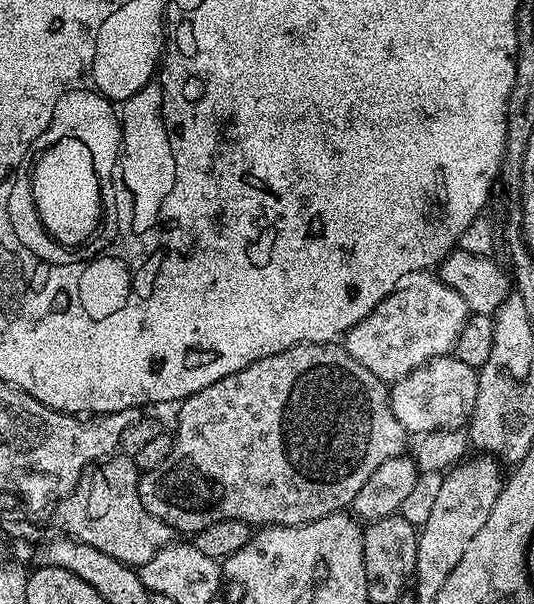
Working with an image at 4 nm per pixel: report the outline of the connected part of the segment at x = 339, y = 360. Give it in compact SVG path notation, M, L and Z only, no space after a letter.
M339 342L330 343L299 343L282 353L274 353L270 357L262 357L246 369L238 369L238 373L230 373L214 385L206 385L198 393L194 393L190 401L183 404L180 411L180 439L173 442L172 451L154 469L143 472L140 476L138 493L146 513L158 517L173 532L184 537L195 536L197 531L204 531L210 525L220 523L224 519L239 519L249 525L275 525L278 527L300 527L315 519L326 517L335 511L343 511L355 501L355 495L362 489L370 475L384 461L396 459L405 454L404 438L406 432L403 425L394 417L389 388L384 380L374 377L366 365L358 365L354 357Z

